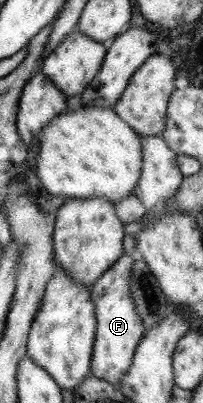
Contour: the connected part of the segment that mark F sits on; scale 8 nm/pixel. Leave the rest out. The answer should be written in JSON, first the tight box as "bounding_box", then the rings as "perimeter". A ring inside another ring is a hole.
{"bounding_box":[89,253,143,387],"perimeter":[[[124,253],[103,272],[90,286],[89,298],[95,306],[95,336],[91,353],[90,373],[117,387],[121,377],[131,367],[135,347],[143,334],[143,325],[135,311],[135,304],[129,293],[131,266],[139,262],[135,255]]]}

